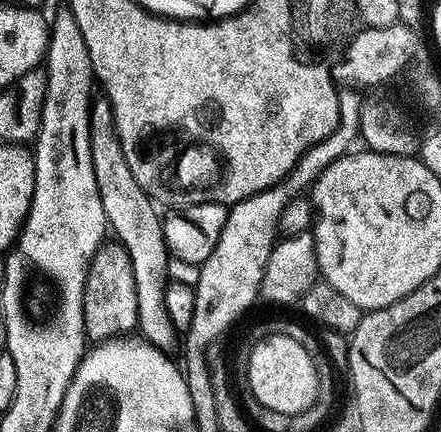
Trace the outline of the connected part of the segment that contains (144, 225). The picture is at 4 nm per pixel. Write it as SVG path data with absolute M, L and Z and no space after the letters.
M94 99L90 110L90 146L95 180L101 195L103 210L108 227L117 231L119 244L125 248L134 267L135 294L138 295L137 328L148 343L162 350L178 347L179 330L173 325L165 296L167 293L168 264L171 253L165 244L162 217L157 217L154 201L135 182L131 166L123 154L121 140L117 137L117 126L113 119L113 109L108 99Z

